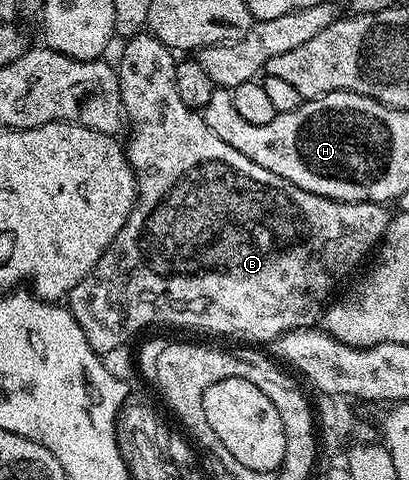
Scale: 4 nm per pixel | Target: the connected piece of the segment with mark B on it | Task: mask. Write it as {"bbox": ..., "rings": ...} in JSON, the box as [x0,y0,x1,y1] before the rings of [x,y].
{"bbox":[67,33,390,357],"rings":[[[138,33],[126,43],[129,44],[122,49],[121,60],[116,60],[115,70],[125,106],[127,135],[129,131],[129,143],[124,144],[125,155],[129,158],[137,178],[137,204],[113,244],[106,249],[103,257],[99,257],[95,269],[91,269],[91,273],[87,273],[87,277],[83,277],[83,281],[79,281],[79,285],[75,285],[75,289],[71,289],[67,296],[69,311],[79,321],[79,327],[83,329],[91,349],[104,357],[111,353],[111,349],[126,346],[130,342],[128,339],[136,331],[141,331],[152,323],[194,327],[197,331],[210,331],[213,335],[246,335],[257,343],[269,344],[289,331],[312,328],[316,324],[313,322],[322,318],[331,299],[329,294],[336,289],[337,282],[347,278],[365,258],[368,260],[374,248],[384,239],[385,230],[389,228],[390,212],[385,212],[386,208],[379,203],[348,203],[322,195],[312,195],[307,193],[307,189],[299,189],[299,185],[271,173],[271,169],[255,165],[251,157],[243,157],[239,149],[231,149],[227,141],[221,140],[216,133],[211,133],[211,129],[207,129],[207,121],[203,121],[201,114],[194,108],[183,105],[183,100],[175,89],[178,60],[166,43],[159,41],[152,33]]]}

